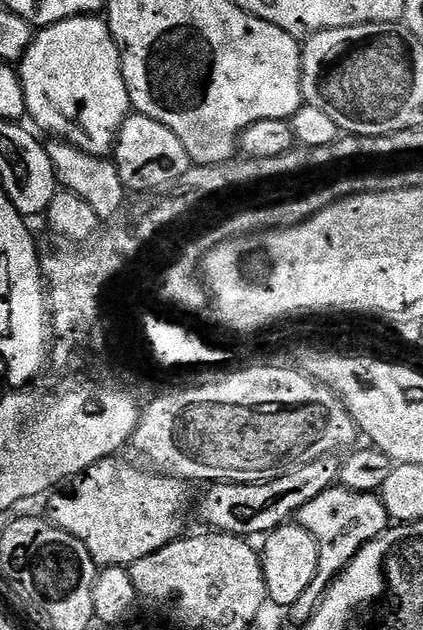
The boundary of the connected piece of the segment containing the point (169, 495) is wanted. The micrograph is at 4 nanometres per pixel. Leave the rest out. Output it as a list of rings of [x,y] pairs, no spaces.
[[[120,457],[98,461],[77,475],[71,485],[47,496],[47,518],[55,527],[78,537],[78,541],[90,549],[97,568],[128,569],[132,563],[155,555],[168,543],[181,538],[186,531],[184,506],[188,503],[188,491],[184,488],[187,487],[185,480],[147,470],[139,471],[123,463]]]

